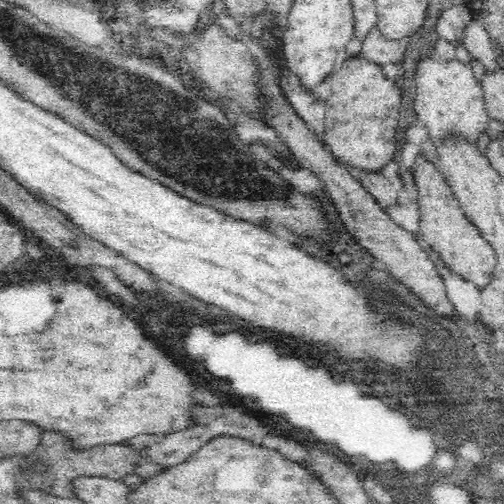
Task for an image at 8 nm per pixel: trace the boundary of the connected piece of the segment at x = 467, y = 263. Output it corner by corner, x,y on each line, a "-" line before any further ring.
420,153
416,156
413,171
419,196
417,201
420,227
420,232
415,236
420,242
426,241
446,267
454,269
456,275
476,284
482,290
490,282
497,263
497,255
492,245
466,217
448,182
433,162

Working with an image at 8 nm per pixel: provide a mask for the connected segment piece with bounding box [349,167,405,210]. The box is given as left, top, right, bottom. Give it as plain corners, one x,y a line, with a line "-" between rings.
349,168
354,178
358,178
364,189
376,199
376,202
385,210
390,205
395,205
399,200
398,193
404,190
404,181
401,176
382,178
378,172

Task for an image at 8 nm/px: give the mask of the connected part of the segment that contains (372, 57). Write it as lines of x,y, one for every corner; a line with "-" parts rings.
376,26
361,42
361,51
358,56
382,67
402,60
404,50
398,45
398,40
388,40

